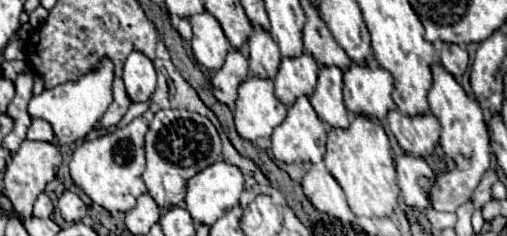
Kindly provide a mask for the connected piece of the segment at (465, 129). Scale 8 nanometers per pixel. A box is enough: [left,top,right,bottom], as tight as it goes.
[429,66,491,212]

